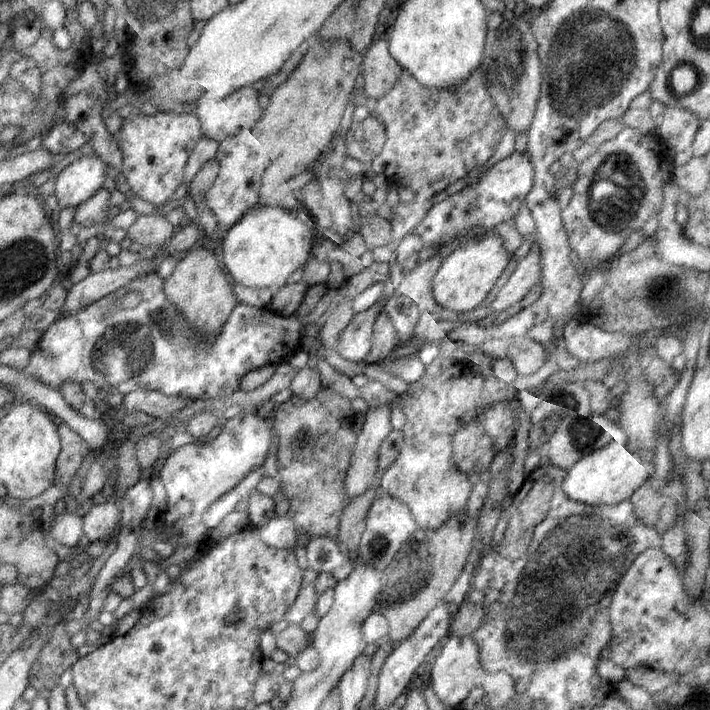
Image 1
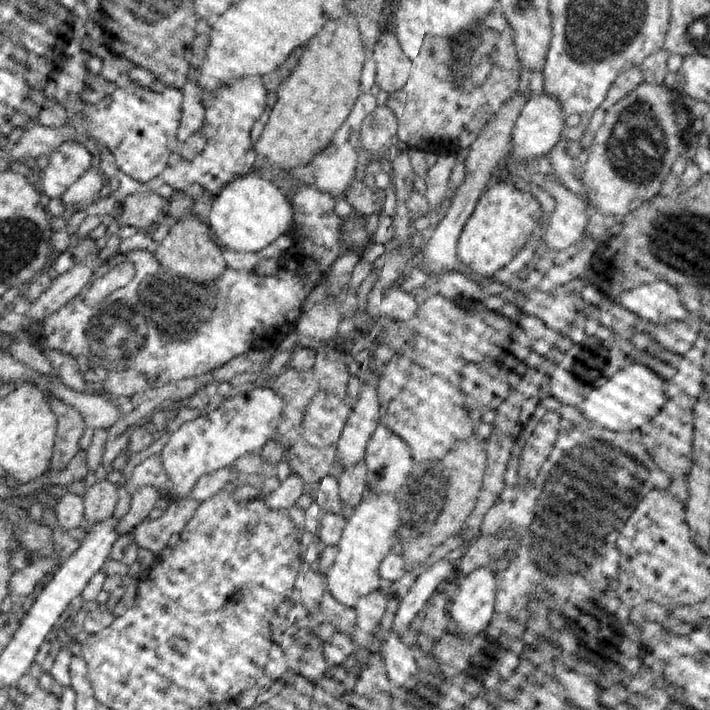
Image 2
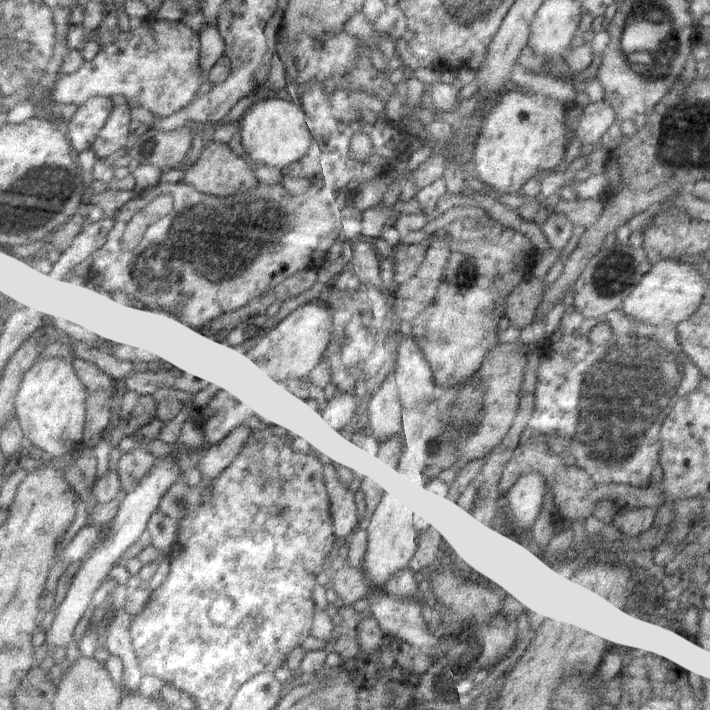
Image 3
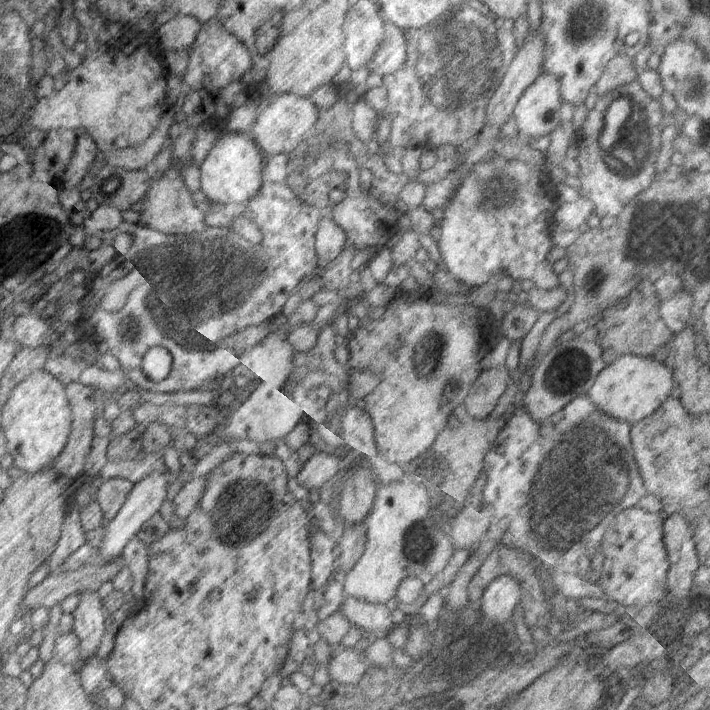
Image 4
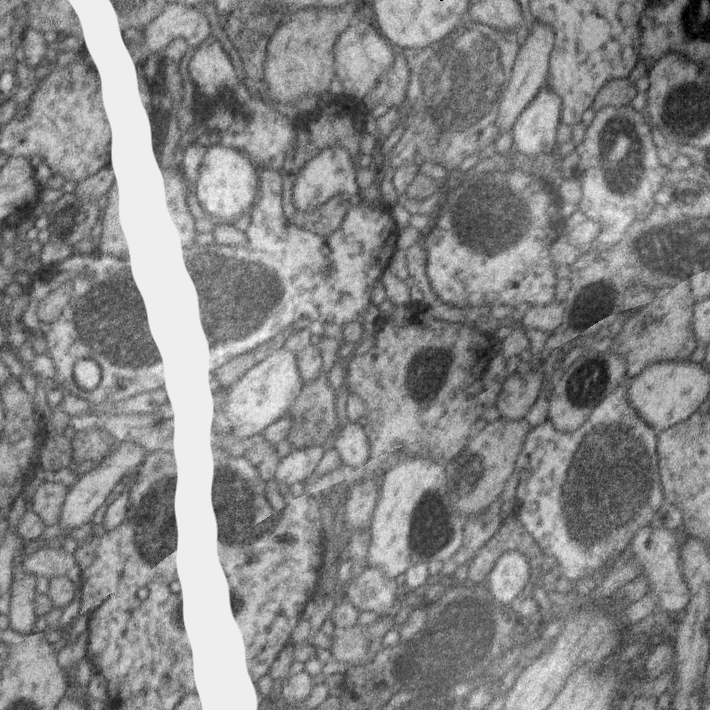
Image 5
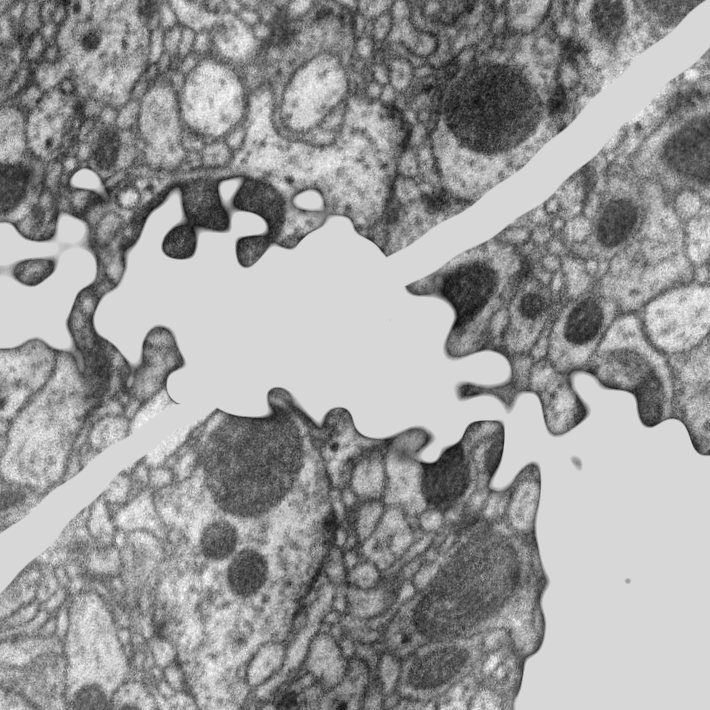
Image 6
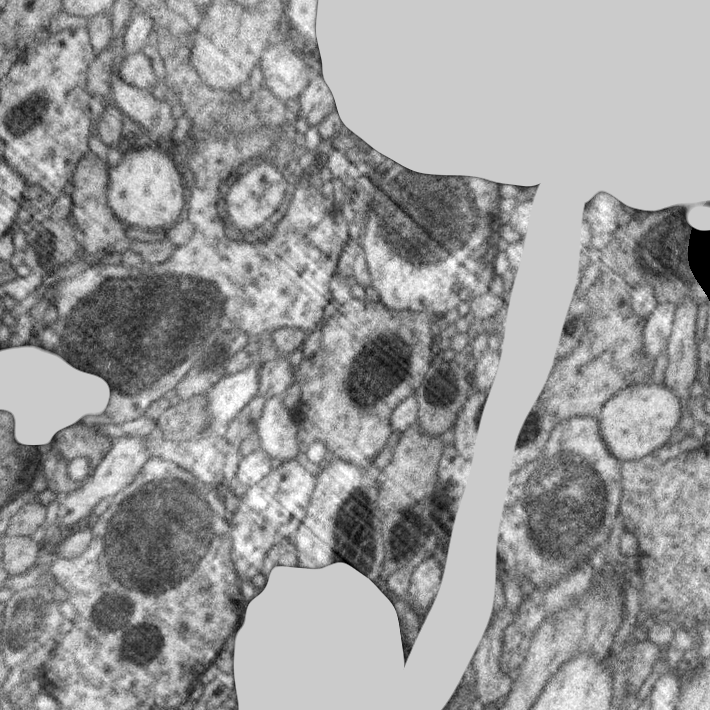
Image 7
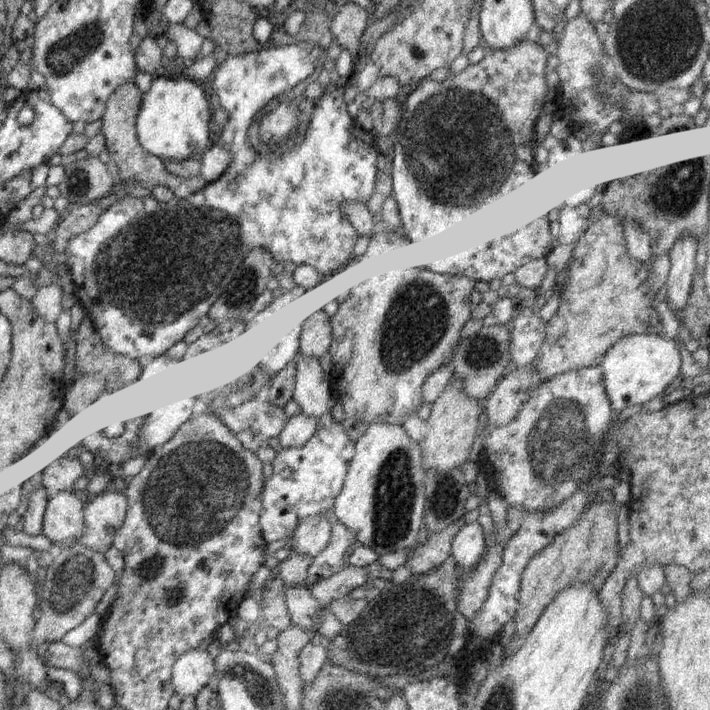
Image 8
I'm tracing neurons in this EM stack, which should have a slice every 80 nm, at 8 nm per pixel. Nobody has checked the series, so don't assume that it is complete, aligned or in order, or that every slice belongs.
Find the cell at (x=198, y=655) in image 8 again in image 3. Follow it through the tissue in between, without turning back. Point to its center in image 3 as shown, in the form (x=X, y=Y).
(x=257, y=700)

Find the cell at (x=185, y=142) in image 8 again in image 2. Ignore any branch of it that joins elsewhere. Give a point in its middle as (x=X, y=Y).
(x=249, y=214)

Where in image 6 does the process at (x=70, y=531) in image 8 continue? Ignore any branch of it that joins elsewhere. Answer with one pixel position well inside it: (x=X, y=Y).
(x=116, y=489)

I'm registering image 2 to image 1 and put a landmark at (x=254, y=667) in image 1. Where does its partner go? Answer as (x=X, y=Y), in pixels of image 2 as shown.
(x=259, y=641)

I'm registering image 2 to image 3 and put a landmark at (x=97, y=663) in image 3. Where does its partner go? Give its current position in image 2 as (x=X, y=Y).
(x=52, y=685)

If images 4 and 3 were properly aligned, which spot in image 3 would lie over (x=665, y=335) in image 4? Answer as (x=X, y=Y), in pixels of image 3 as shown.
(x=703, y=232)

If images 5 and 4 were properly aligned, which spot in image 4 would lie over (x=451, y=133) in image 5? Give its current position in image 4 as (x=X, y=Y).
(x=454, y=108)

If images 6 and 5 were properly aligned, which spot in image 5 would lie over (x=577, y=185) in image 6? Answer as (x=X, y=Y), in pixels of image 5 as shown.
(x=552, y=268)

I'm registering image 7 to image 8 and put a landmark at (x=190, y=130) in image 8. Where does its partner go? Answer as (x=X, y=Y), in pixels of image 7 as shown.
(x=159, y=197)

